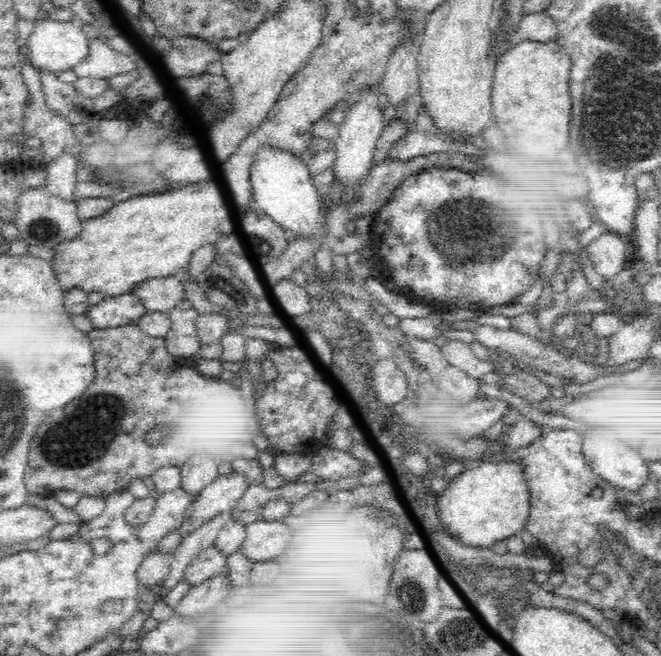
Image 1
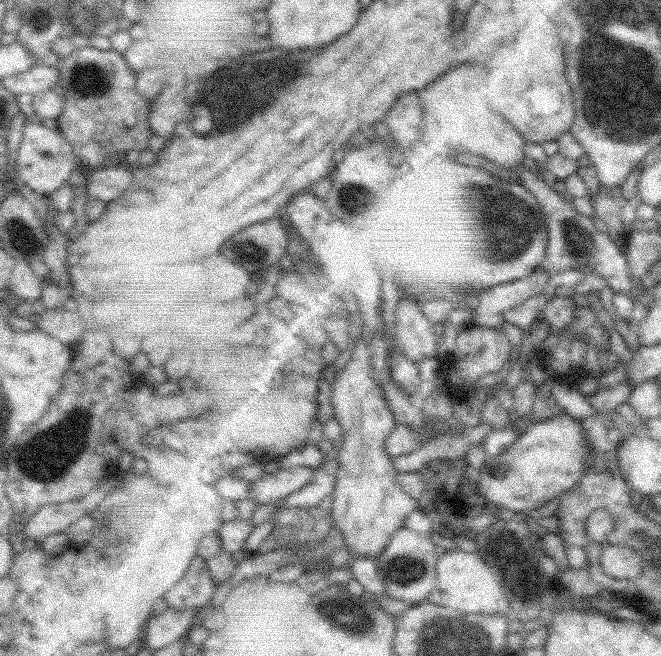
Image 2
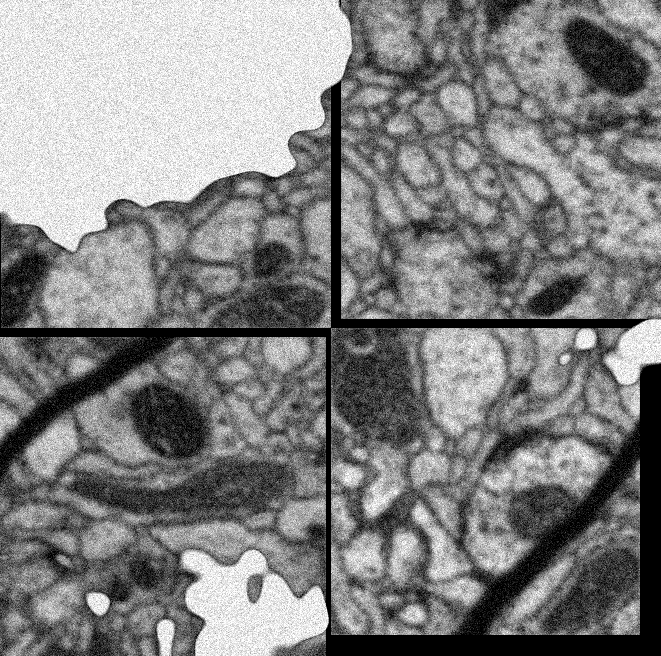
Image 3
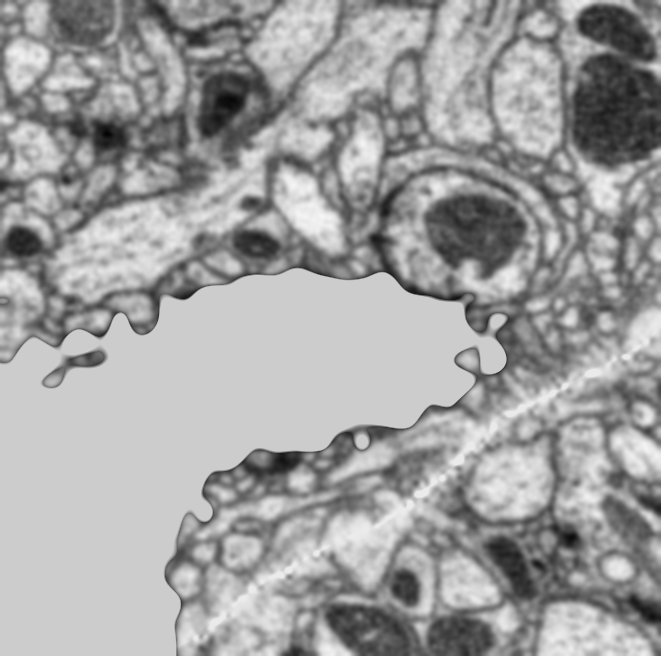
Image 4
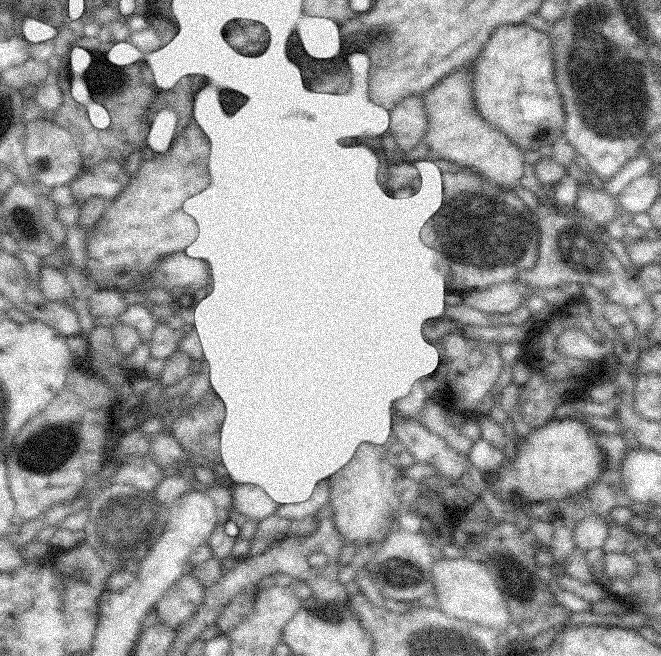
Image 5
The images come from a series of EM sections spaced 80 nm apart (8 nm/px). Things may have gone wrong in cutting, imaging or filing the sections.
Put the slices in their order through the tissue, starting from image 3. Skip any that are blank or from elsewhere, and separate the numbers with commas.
3, 1, 4, 2, 5

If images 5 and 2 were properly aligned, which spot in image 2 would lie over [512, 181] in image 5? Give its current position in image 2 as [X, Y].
[517, 174]

